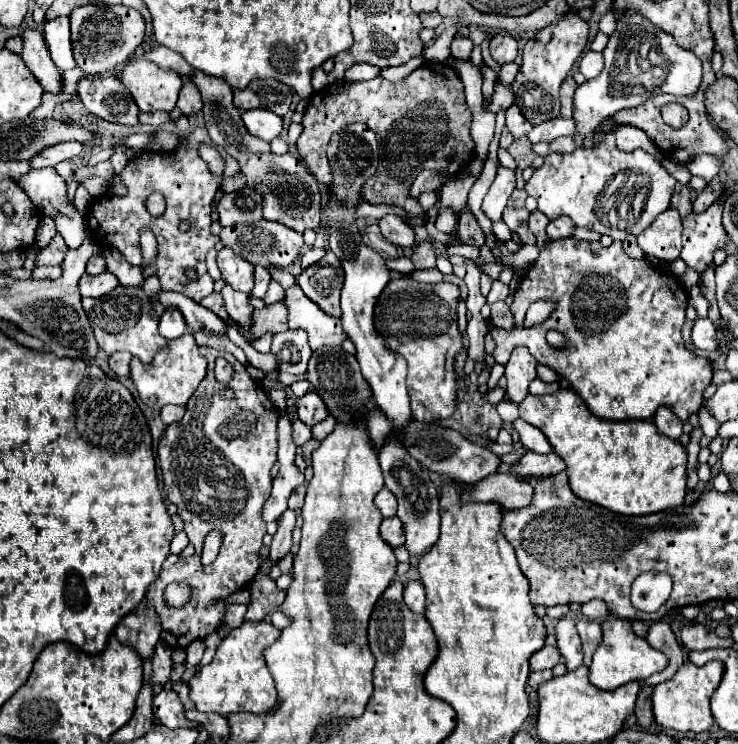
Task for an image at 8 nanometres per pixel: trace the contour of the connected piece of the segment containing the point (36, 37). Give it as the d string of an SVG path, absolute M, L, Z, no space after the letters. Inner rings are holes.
M27 28L27 30L23 30L21 38L23 38L21 56L27 64L27 68L33 72L33 76L41 82L41 86L47 92L57 94L61 90L61 74L49 56L49 48L45 46L43 32L37 28Z

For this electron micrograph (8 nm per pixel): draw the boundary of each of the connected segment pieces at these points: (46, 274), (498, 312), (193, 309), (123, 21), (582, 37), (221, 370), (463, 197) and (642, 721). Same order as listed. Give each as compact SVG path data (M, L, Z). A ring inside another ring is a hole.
M37 266L31 274L35 280L57 280L61 276L61 266Z
M505 302L491 304L491 320L497 328L505 328L505 330L513 328L513 314Z
M161 290L159 302L165 308L167 306L177 306L183 312L183 318L185 318L187 326L193 332L201 332L201 330L209 330L209 332L215 332L215 334L225 334L227 332L227 324L217 314L211 314L211 310L203 308L197 302L191 302L191 298L183 296L179 292L165 292L165 290Z
M89 4L79 6L71 12L71 40L73 40L73 56L77 66L85 74L101 74L111 70L115 64L125 62L135 54L135 50L143 44L145 38L145 22L141 14L129 6L103 6Z
M569 10L557 24L545 26L539 30L523 48L523 62L511 90L515 94L515 104L521 108L523 116L531 120L531 124L539 124L559 116L559 86L571 72L575 60L581 56L589 42L589 26L575 12Z
M217 358L217 364L215 364L214 372L215 378L217 378L217 380L221 380L221 382L231 380L231 376L234 374L231 364L229 364L225 358Z
M465 176L465 178L457 178L457 180L449 180L445 184L445 198L443 198L443 206L451 206L455 214L459 214L465 204L467 204L467 194L471 190L475 182L475 176Z
M643 686L637 698L637 706L635 706L635 716L637 716L637 724L641 728L649 728L653 726L653 708L651 708L651 692L653 686Z

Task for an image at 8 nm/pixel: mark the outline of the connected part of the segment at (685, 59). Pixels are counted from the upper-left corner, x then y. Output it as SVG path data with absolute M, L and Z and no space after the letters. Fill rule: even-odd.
M621 14L617 18L617 30L609 36L609 44L603 50L605 68L593 80L581 84L573 98L573 118L577 122L577 134L587 136L593 132L607 116L619 110L635 108L649 96L675 94L675 96L695 96L703 72L701 62L685 48L679 48L671 34L659 30L651 20L641 14ZM649 52L659 54L659 64L649 62Z

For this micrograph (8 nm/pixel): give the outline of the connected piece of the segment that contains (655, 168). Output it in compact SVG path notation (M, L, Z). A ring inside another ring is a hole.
M603 134L601 142L593 148L579 146L571 154L547 154L545 164L535 170L525 190L539 202L539 210L551 220L561 214L569 216L575 226L607 234L613 240L625 240L627 236L641 234L661 212L669 208L677 180L657 162L649 152L637 148L633 152L623 152L615 144L615 134Z

